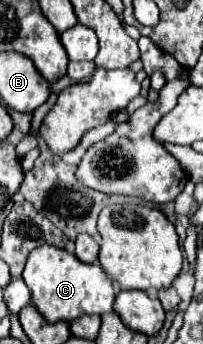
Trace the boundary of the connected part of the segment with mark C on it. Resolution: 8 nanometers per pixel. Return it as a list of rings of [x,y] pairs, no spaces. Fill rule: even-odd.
[[[38,246],[28,254],[24,282],[32,292],[32,304],[48,320],[72,322],[82,314],[106,314],[114,304],[114,288],[100,264],[84,264],[64,248]]]

